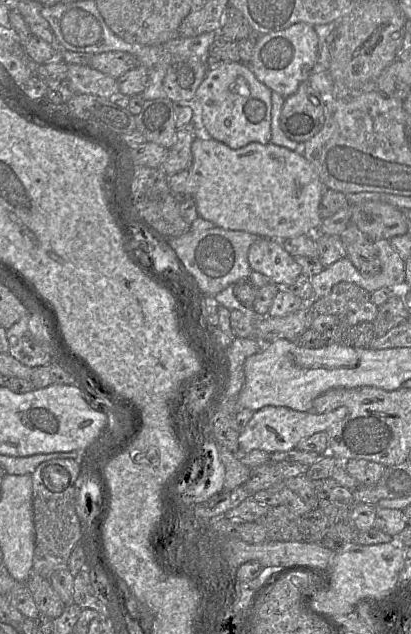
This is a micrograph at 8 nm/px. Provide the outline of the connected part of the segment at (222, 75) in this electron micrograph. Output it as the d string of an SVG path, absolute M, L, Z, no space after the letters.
M228 62L217 67L209 67L194 98L190 100L198 134L207 133L231 149L239 149L251 142L269 143L271 93L272 90L256 78L249 65Z

